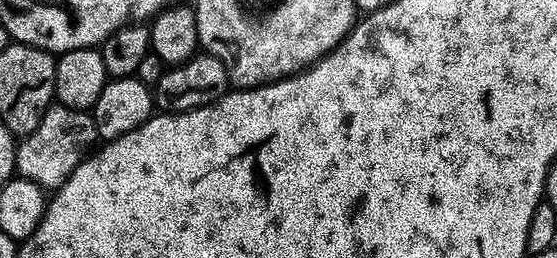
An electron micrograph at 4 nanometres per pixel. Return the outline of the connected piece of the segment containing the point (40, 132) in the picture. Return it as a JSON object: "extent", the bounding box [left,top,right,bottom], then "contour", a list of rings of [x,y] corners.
{"extent":[17,103,98,190],"contour":[[[55,103],[46,109],[46,113],[40,118],[40,126],[36,126],[31,136],[25,137],[17,145],[17,175],[21,179],[39,184],[43,190],[57,190],[74,173],[78,163],[86,159],[88,153],[95,147],[94,140],[98,139],[94,117],[89,111],[66,108],[62,104]]]}

